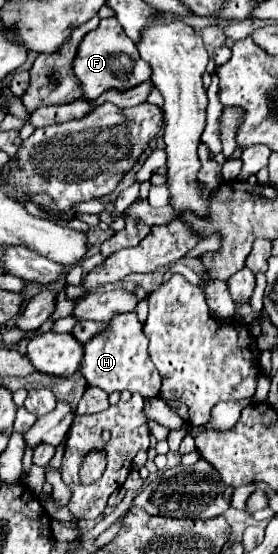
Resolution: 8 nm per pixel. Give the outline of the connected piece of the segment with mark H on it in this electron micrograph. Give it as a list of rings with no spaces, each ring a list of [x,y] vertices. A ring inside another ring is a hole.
[[[136,312],[112,316],[110,324],[88,344],[84,344],[84,356],[78,372],[82,372],[82,376],[86,378],[86,386],[96,386],[108,394],[127,390],[139,393],[144,399],[159,395],[162,378],[148,356],[148,340],[144,338],[142,324],[134,320],[134,316]]]

